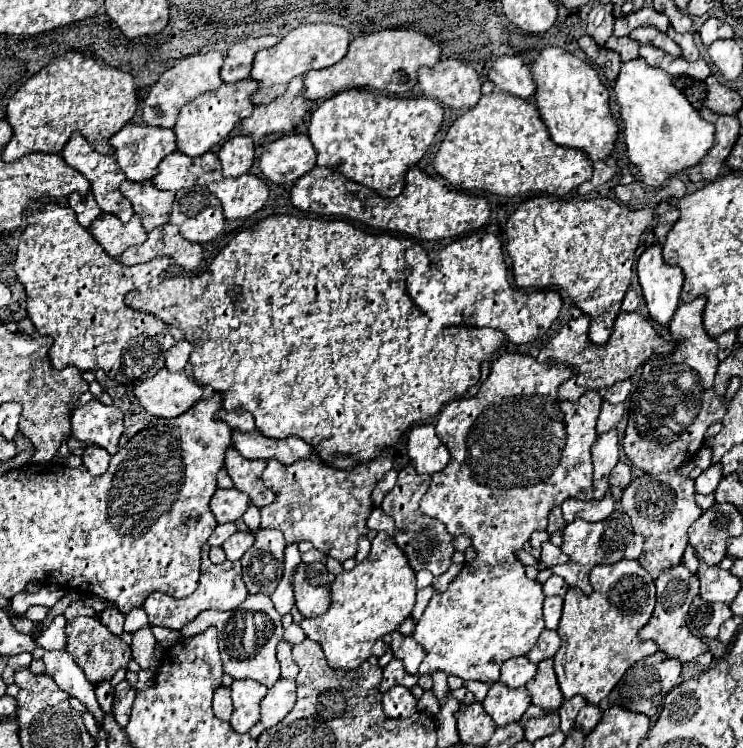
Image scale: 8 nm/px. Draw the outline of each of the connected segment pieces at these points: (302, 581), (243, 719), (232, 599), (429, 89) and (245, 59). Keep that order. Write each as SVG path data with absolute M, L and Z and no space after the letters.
M298 564L294 574L294 594L296 606L304 618L314 618L330 608L330 586L334 574L326 570L324 564Z
M234 680L232 682L232 728L236 732L248 732L260 720L260 700L268 692L266 686L254 680Z
M208 544L202 546L202 568L200 568L200 584L198 588L182 598L182 600L174 600L162 592L154 592L150 594L150 598L146 598L144 602L144 612L148 614L148 620L152 626L164 626L164 628L174 628L174 630L182 630L188 622L192 622L200 612L204 610L234 610L238 608L244 598L248 596L248 590L242 582L242 568L236 562L222 562L222 564L212 564L208 558Z
M444 58L432 68L422 66L422 70L418 70L418 84L424 96L460 110L476 106L482 96L478 72L454 58Z
M260 36L260 38L248 38L244 42L238 42L230 48L230 52L224 58L224 66L220 70L220 76L224 82L238 82L250 76L252 70L252 58L258 50L270 48L278 44L280 38L276 36Z

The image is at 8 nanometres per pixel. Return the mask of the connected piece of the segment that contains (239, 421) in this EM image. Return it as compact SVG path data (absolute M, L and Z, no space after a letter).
M220 410L216 414L220 420L224 420L226 424L230 424L234 430L238 432L244 432L244 434L250 434L250 432L256 432L256 426L254 426L254 420L252 416L246 412L246 410L236 410L236 412L228 412L228 410Z

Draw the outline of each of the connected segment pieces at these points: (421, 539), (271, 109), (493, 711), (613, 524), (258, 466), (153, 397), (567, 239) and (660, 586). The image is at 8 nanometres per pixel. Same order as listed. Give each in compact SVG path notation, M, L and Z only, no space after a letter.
M408 464L400 474L398 474L398 482L396 486L384 496L382 500L382 510L394 518L396 530L394 530L394 542L404 550L404 554L410 558L410 566L414 570L420 568L428 568L434 576L440 576L442 572L446 572L446 568L452 564L450 556L454 554L452 548L452 536L448 534L446 526L430 516L424 516L422 512L418 512L418 504L420 498L426 494L430 486L430 476L422 476L414 470L412 464Z
M304 76L292 78L288 90L270 104L254 106L252 116L240 122L240 130L250 136L290 134L304 122L310 102L304 98Z
M496 682L488 690L482 706L496 726L506 726L520 720L524 710L530 706L530 696L526 688L508 688L506 684Z
M612 512L606 520L602 522L584 522L584 520L574 520L572 524L566 526L562 538L562 552L568 554L568 558L576 564L562 564L562 566L554 566L552 572L562 576L570 586L580 588L584 594L592 592L592 586L588 582L588 574L596 564L614 564L618 560L624 558L624 548L628 546L628 542L632 540L634 532L632 532L632 524L628 514L624 512Z
M234 446L226 450L226 470L238 490L250 496L250 500L262 508L274 502L276 494L262 484L262 472L266 468L264 460L246 460L238 454Z
M162 368L150 380L135 385L134 396L148 414L174 418L202 398L202 386L198 386L184 370L170 372Z
M536 196L524 200L506 222L506 250L512 258L514 282L518 288L564 288L574 304L590 316L590 340L604 344L614 328L614 320L620 312L624 294L632 278L632 262L640 236L654 224L654 208L630 210L612 198L592 200L556 200L548 196Z
M680 562L678 566L672 566L670 570L664 570L658 578L656 578L656 590L658 590L658 600L656 600L656 608L652 618L648 620L648 624L638 632L640 640L654 640L658 644L658 648L662 652L666 652L668 656L678 658L680 662L686 660L694 660L698 654L708 652L708 646L694 636L688 626L686 626L686 614L688 608L692 604L692 600L698 596L700 586L698 586L698 576L692 574L684 562Z

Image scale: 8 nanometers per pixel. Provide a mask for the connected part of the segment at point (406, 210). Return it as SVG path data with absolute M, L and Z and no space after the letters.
M320 166L312 168L302 178L296 180L290 192L290 200L296 208L304 212L314 212L318 216L336 214L378 230L408 234L418 240L442 240L442 238L466 234L476 228L482 228L490 218L490 204L484 196L450 190L448 186L444 186L442 182L428 176L416 166L408 170L406 186L402 194L390 200L378 196L374 190L362 184L348 180L346 176L342 176L332 168L320 168Z

